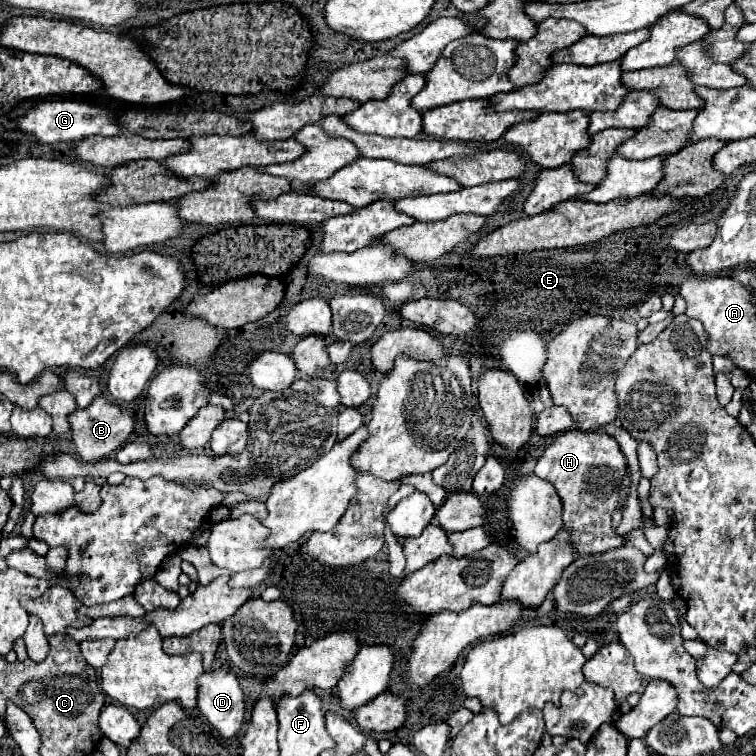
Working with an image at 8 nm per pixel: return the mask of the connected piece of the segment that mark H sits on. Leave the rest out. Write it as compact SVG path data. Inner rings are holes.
M567 430L557 434L537 460L535 474L557 488L563 502L563 522L579 554L601 554L623 546L625 538L611 528L611 512L619 506L619 480L623 480L625 466L627 460L615 438L597 430Z

